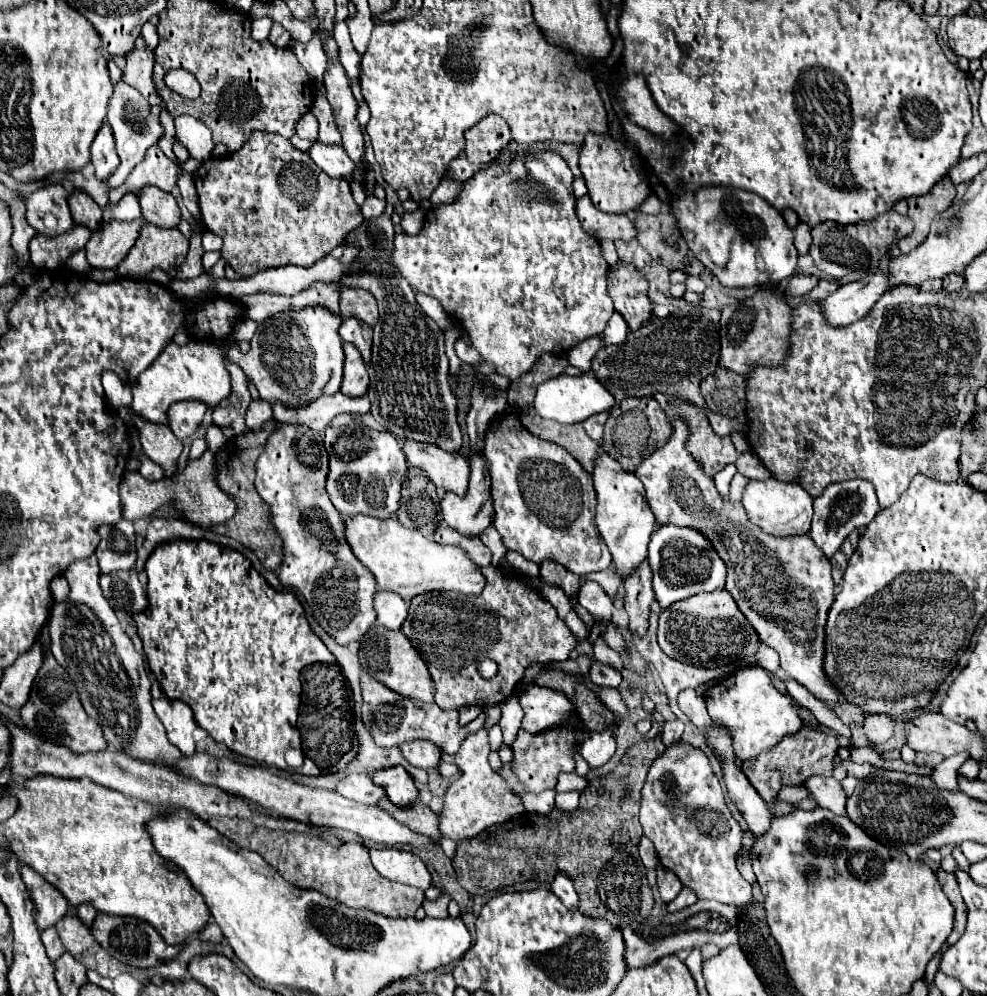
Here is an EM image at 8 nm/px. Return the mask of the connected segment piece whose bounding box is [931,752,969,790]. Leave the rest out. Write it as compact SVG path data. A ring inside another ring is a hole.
M957 754L957 756L951 756L951 758L947 758L947 760L943 760L935 770L933 770L933 782L939 786L939 788L947 788L947 790L959 790L959 786L957 786L957 768L965 762L969 758L969 754Z

